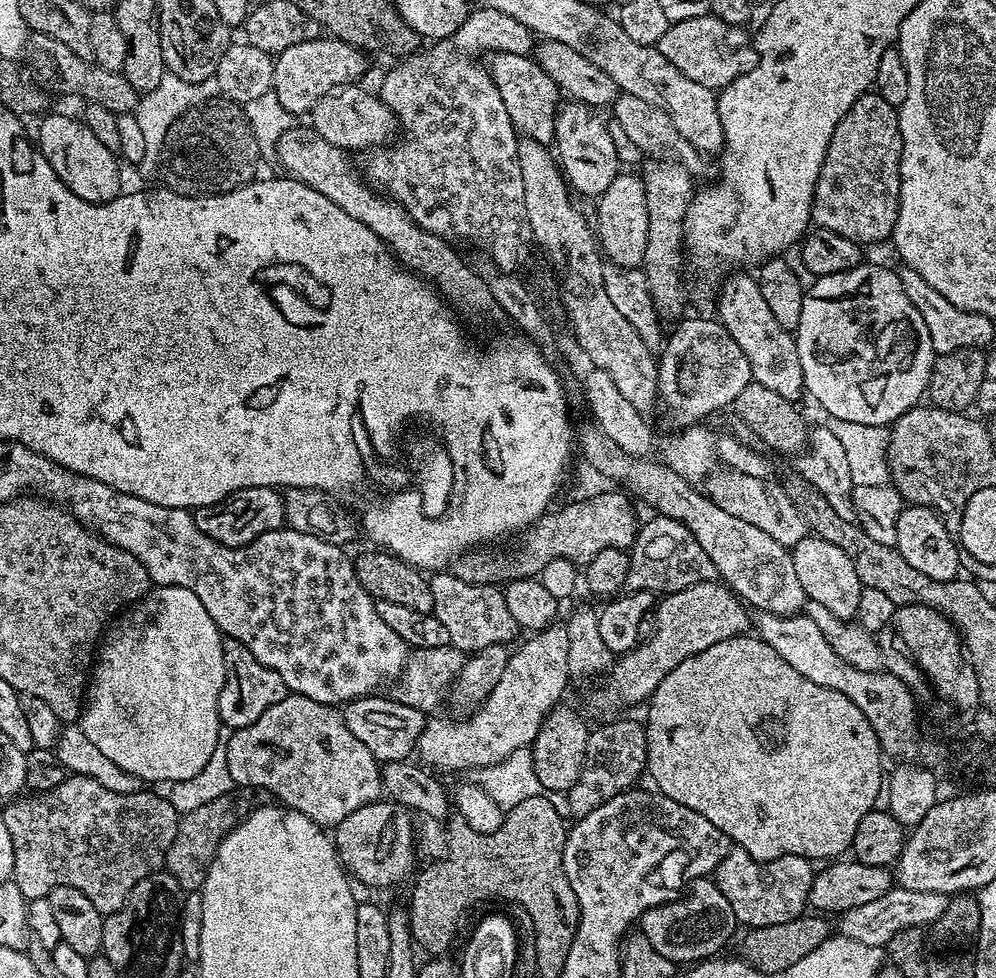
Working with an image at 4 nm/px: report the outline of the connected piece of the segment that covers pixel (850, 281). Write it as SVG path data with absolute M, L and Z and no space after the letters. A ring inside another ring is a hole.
M861 262L853 268L846 269L845 272L815 277L811 283L807 285L802 298L802 318L794 333L798 346L798 358L802 358L805 393L809 397L812 395L820 403L821 410L829 412L827 415L833 420L862 422L862 426L890 426L899 416L906 414L906 410L917 407L925 399L928 390L928 379L932 373L932 363L935 362L937 353L932 351L930 330L926 330L926 322L922 322L922 314L918 314L918 310L914 310L914 302L906 298L906 290L902 290L899 275L895 271L891 272L890 269L883 268L880 264Z

